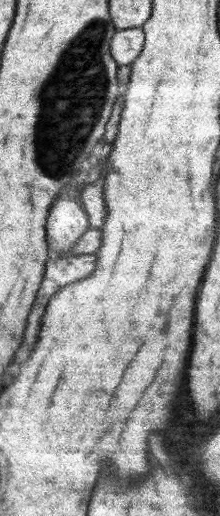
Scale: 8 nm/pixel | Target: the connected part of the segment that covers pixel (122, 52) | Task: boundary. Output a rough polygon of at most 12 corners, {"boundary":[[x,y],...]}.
{"boundary":[[140,28],[115,30],[109,44],[113,61],[130,65],[140,54]]}

